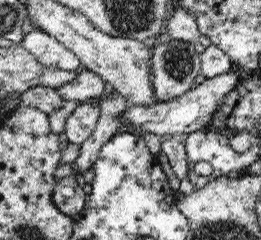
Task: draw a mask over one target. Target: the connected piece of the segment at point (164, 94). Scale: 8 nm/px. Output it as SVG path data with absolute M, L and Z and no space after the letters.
M171 40L168 44L156 43L152 48L151 79L157 102L172 100L192 88L192 80L201 73L201 54L187 41Z

